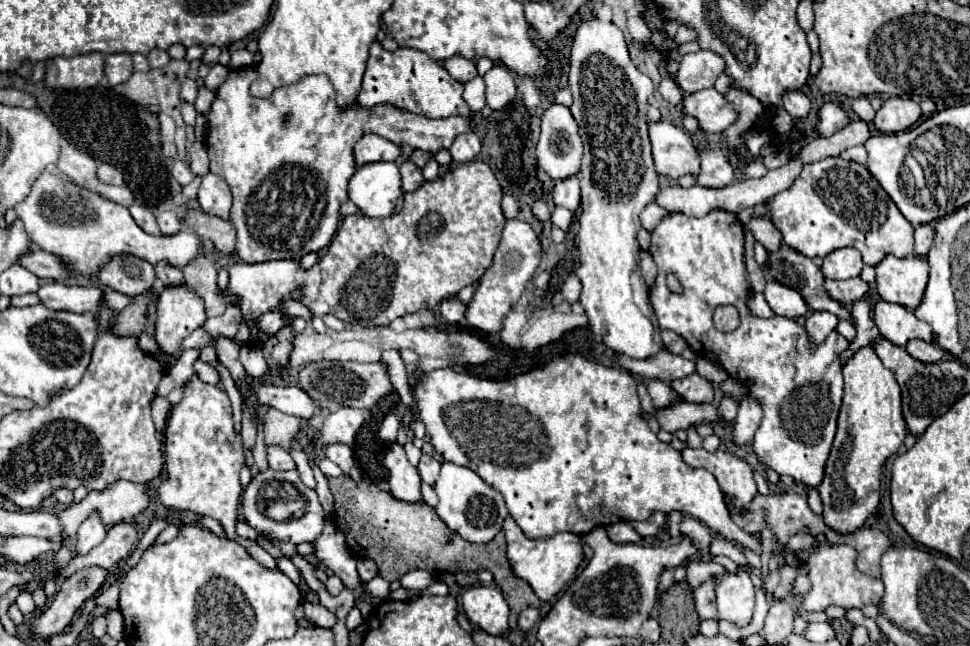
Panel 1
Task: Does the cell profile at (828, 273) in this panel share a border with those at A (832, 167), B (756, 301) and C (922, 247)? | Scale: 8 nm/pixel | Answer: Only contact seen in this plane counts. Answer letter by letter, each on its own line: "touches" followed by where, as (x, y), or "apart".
A: touches (845, 247)
B: apart
C: apart

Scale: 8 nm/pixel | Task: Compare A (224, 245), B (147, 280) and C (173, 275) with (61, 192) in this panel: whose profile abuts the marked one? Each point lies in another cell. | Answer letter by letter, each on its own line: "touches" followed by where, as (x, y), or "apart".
A: touches (200, 237)
B: touches (126, 254)
C: touches (167, 263)

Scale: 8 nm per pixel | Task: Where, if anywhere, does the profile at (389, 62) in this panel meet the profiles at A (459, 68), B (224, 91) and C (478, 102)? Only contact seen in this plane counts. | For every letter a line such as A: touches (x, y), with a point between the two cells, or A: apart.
A: touches (450, 74)
B: touches (412, 111)
C: touches (465, 101)

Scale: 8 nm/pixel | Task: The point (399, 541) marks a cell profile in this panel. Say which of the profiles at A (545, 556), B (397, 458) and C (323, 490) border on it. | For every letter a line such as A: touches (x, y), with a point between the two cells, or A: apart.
A: touches (512, 571)
B: touches (403, 499)
C: touches (329, 488)

